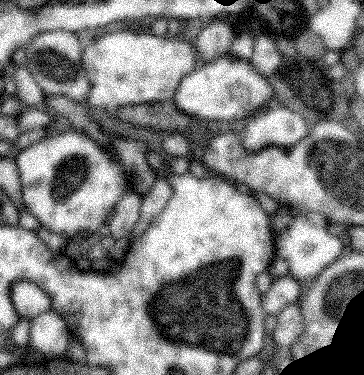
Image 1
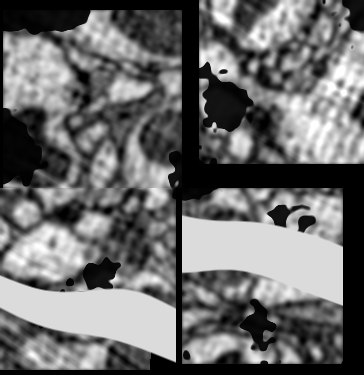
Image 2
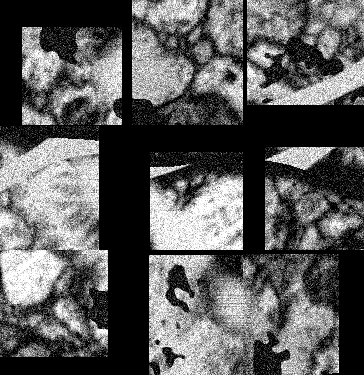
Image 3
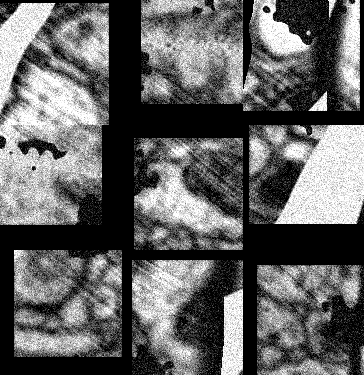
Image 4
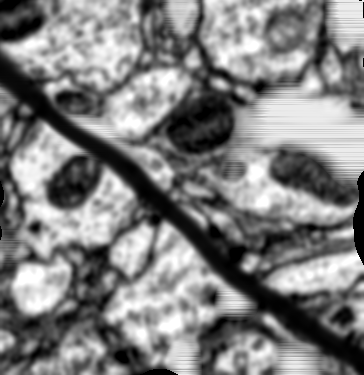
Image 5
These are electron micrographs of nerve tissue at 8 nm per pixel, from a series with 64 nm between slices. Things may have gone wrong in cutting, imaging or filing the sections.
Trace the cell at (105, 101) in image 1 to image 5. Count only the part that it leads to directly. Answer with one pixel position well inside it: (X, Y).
(122, 114)

